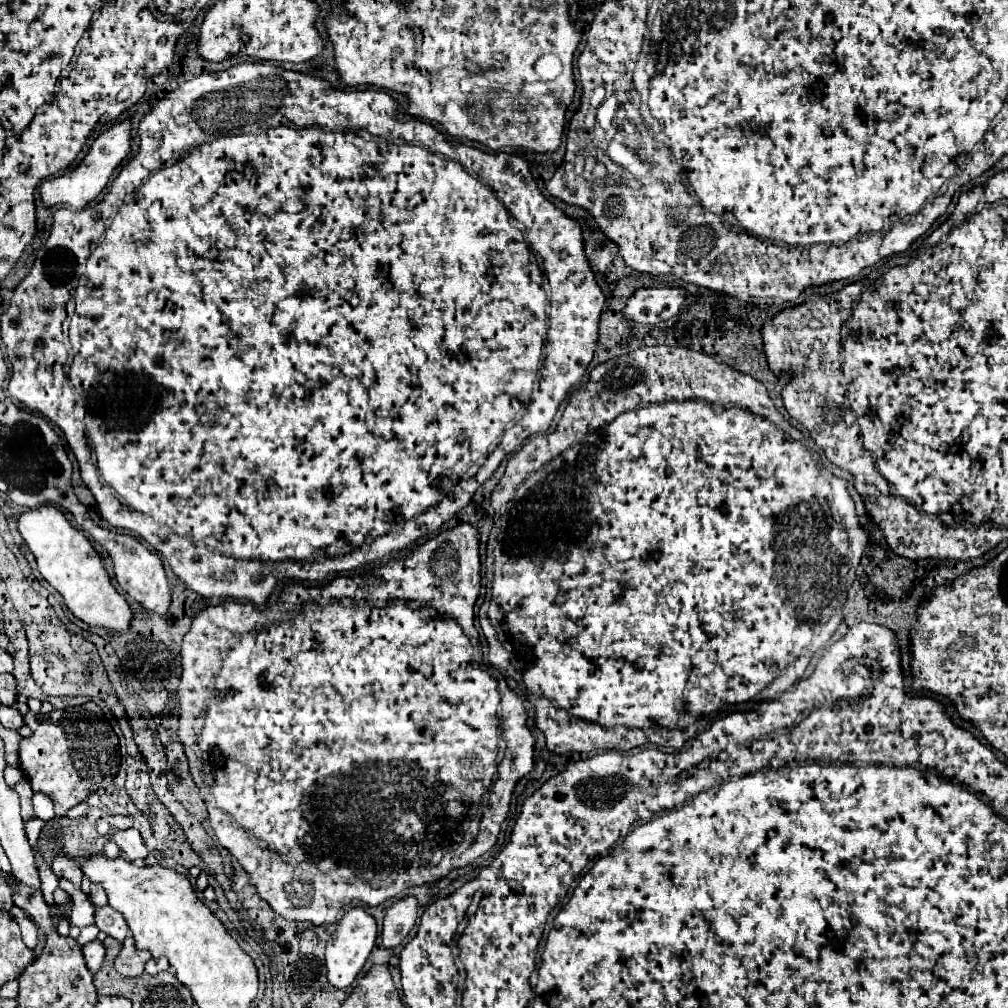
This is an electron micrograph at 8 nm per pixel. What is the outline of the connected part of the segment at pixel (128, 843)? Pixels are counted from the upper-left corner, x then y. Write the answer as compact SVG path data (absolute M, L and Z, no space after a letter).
M128 828L128 830L122 830L122 832L116 832L112 836L112 840L118 844L118 848L126 854L126 858L130 862L138 862L138 860L144 860L148 858L150 850L144 846L142 842L142 836L136 828Z

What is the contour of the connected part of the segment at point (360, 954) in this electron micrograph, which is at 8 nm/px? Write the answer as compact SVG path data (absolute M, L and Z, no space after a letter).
M360 906L350 908L342 916L342 920L338 922L338 928L336 928L334 936L328 942L328 946L326 946L326 970L328 970L330 984L340 988L340 990L348 988L354 982L356 974L366 964L366 958L372 952L374 942L376 942L376 920Z

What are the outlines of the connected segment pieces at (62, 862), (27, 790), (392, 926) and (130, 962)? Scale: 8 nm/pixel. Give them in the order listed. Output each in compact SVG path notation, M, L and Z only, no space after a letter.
M60 852L52 860L52 870L58 878L68 878L76 888L80 888L82 880L82 870L74 858L64 858Z
M23 777L19 783L14 786L14 790L16 790L20 799L22 818L24 818L24 820L30 820L30 818L34 816L34 810L32 810L32 797L34 792L28 778Z
M414 896L394 902L384 916L384 930L382 930L384 946L386 948L398 946L412 930L416 916L418 916L418 902Z
M128 936L124 938L124 946L122 952L118 954L118 958L114 960L114 968L122 974L122 976L140 976L144 972L144 964L150 960L150 952L148 950L140 950L136 948L134 938Z

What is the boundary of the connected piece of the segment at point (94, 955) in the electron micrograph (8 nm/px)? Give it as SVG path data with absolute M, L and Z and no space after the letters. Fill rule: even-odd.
M92 940L88 944L82 946L82 952L84 952L84 958L86 958L86 966L90 972L96 972L104 960L104 946L100 940Z

